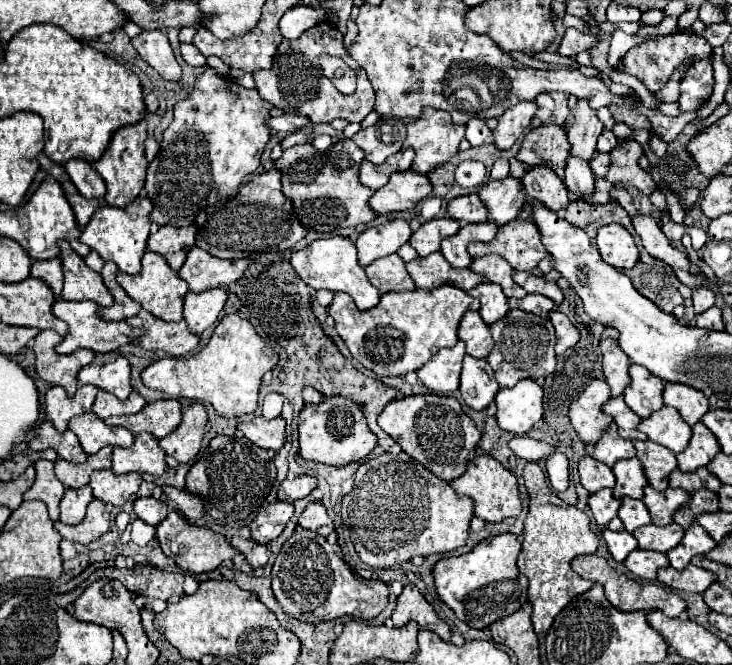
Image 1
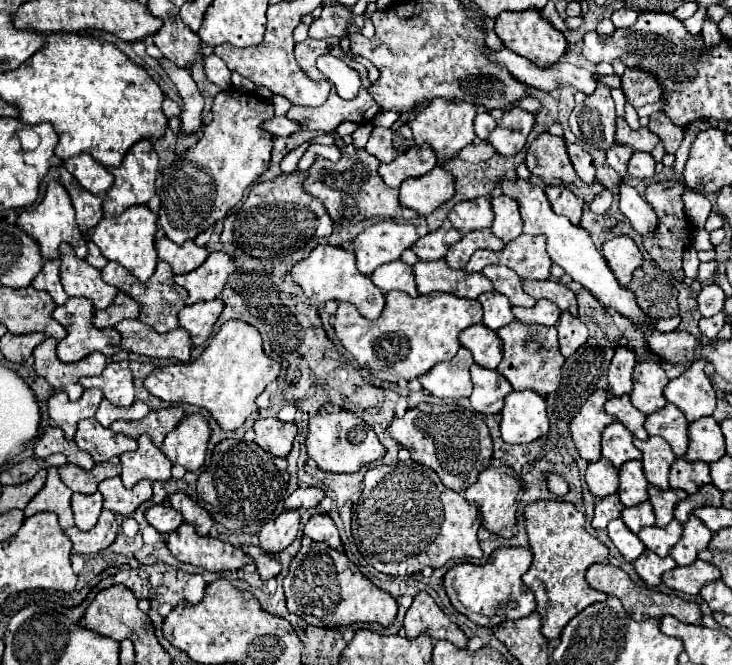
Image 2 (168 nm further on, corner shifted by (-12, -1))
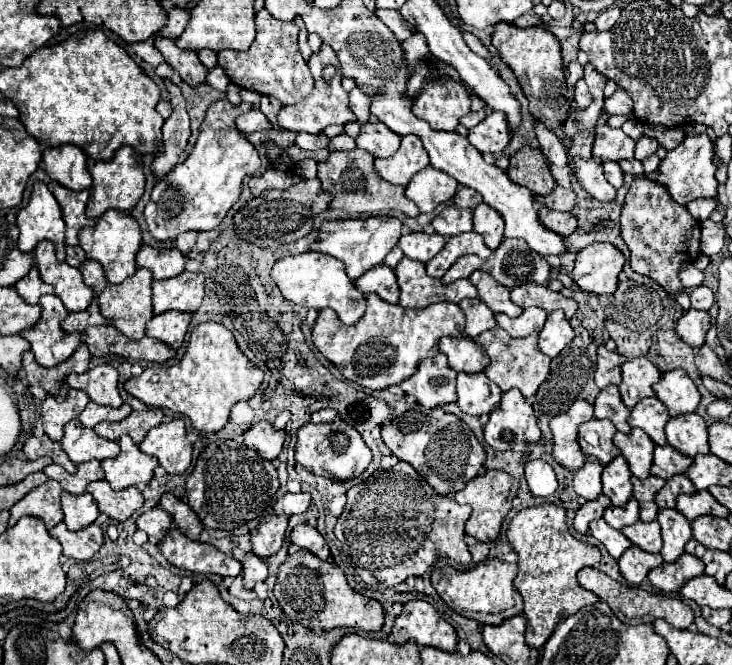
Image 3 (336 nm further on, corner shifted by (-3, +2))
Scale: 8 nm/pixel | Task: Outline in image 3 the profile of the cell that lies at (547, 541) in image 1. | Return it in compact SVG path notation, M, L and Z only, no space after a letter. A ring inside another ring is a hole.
M553 503L521 509L507 529L507 539L513 551L519 555L519 573L515 577L515 587L525 601L525 643L539 649L551 637L559 621L597 601L595 593L579 587L577 571L583 567L597 567L601 553L597 547L587 545L569 533L565 523L565 509Z

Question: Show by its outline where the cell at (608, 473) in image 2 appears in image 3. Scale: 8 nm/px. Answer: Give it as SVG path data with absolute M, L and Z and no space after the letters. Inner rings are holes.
M587 457L583 469L579 469L573 477L575 493L587 501L597 499L601 493L601 471L603 471L603 467L599 465L599 461Z

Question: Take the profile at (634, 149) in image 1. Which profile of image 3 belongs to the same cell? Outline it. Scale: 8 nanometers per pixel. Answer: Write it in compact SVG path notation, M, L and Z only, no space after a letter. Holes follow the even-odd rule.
M637 177L627 191L619 221L621 237L631 251L631 269L635 273L651 277L669 295L685 291L679 279L679 271L685 263L693 263L701 255L701 223L689 213L687 207L671 199L663 185L649 181L645 177Z

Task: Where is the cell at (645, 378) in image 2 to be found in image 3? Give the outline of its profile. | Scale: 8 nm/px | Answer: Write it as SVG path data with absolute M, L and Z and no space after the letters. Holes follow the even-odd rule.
M639 357L627 361L621 365L621 369L623 369L623 381L619 385L619 391L627 409L633 409L637 401L655 395L651 387L661 379L661 373L649 359Z

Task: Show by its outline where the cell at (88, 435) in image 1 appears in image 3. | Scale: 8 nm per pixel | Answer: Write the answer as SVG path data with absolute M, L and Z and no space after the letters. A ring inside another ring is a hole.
M73 419L65 425L61 447L75 465L85 463L89 459L103 461L103 459L119 455L119 445L115 441L95 435L95 431L83 427L79 419Z

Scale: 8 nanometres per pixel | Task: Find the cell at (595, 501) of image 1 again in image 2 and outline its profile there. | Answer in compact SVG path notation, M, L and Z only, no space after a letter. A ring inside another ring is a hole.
M610 494L606 498L602 498L596 508L594 508L594 520L592 520L592 528L596 530L604 530L608 526L610 520L614 518L620 518L620 512L622 512L622 502L618 498L618 494Z

